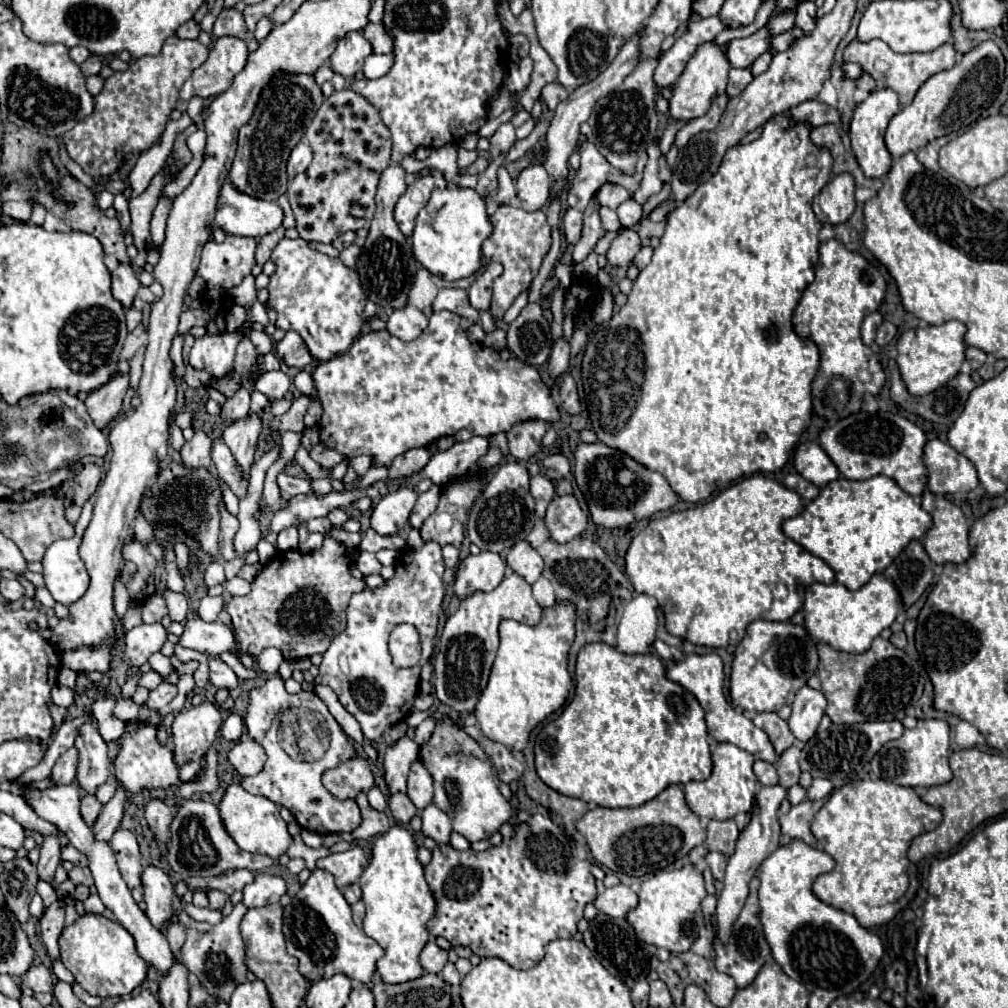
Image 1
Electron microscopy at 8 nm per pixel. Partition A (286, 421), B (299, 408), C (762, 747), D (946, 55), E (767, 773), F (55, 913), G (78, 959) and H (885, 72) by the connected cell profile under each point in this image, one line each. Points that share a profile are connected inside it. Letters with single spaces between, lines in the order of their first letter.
A B
C
D H
E
F
G

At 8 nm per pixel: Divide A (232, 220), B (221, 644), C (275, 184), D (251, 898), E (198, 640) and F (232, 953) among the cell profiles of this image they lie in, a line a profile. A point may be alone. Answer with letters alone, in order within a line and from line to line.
A
B E
C
D
F

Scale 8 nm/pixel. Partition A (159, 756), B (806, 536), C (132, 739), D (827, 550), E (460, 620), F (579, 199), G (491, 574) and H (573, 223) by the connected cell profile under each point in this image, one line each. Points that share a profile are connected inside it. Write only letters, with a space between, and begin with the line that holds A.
A C
B D
E
F
G
H

